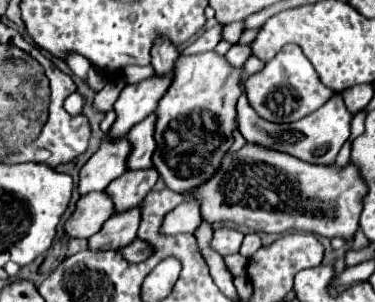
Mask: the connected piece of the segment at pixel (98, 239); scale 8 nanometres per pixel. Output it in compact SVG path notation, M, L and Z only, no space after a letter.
M141 207L115 213L99 233L89 237L89 249L105 251L129 245L137 237L139 223L141 223Z

